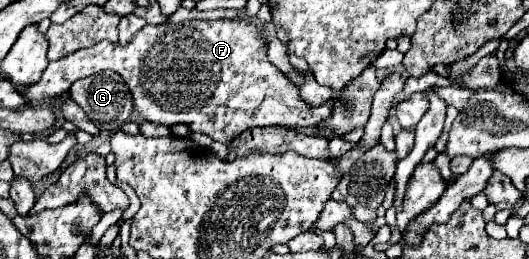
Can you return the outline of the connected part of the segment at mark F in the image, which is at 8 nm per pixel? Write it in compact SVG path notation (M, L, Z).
M234 18L234 20L190 20L190 22L178 22L178 24L158 24L158 26L144 26L128 46L120 46L120 44L114 44L114 42L98 42L96 46L92 48L84 48L84 50L78 50L78 52L72 52L56 62L50 62L40 78L40 82L28 86L28 90L18 90L20 94L24 94L24 98L32 104L36 102L42 102L44 98L56 98L56 96L62 96L64 92L70 90L70 86L80 80L80 78L86 78L86 76L92 76L96 72L102 72L102 70L114 70L118 72L124 82L128 84L130 88L130 94L134 98L134 108L140 112L140 116L144 120L150 120L150 122L156 122L156 124L166 124L166 126L174 126L178 122L184 122L190 126L192 132L202 132L202 134L208 134L212 140L218 140L218 142L230 142L236 134L252 128L252 126L304 126L304 128L310 128L310 126L316 126L316 122L324 122L324 118L330 118L332 116L332 102L336 102L336 98L324 102L324 106L308 106L302 98L300 98L300 92L298 88L286 78L286 74L282 74L274 64L268 62L266 58L266 42L262 38L262 32L256 24L248 24L246 20L242 18Z

